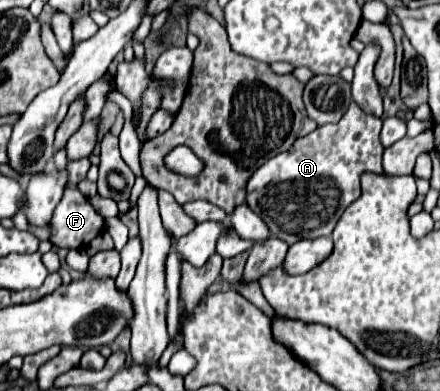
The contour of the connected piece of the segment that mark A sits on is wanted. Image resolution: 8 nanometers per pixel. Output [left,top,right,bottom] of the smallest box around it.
[246,102,384,244]

